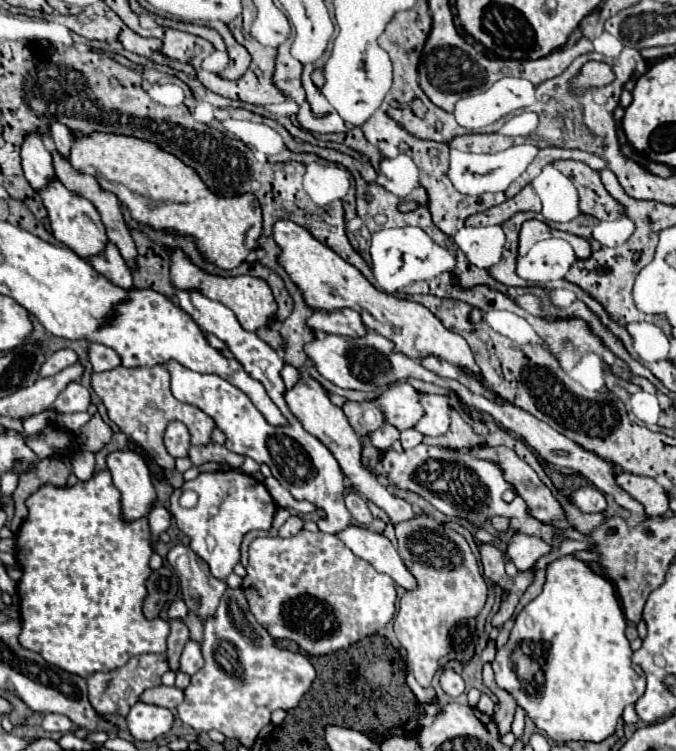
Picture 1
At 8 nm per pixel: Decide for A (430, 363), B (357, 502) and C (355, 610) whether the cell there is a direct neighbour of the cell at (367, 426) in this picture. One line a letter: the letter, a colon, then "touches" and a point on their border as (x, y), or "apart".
A: apart
B: apart
C: apart

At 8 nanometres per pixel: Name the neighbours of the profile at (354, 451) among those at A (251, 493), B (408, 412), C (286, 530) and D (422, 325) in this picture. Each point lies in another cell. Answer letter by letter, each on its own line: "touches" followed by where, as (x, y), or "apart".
A: apart
B: apart
C: apart
D: apart

